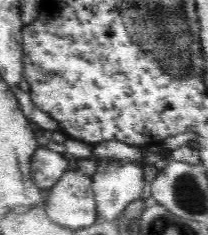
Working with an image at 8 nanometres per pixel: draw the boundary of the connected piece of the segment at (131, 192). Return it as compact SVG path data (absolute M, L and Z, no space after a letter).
M67 137L64 142L65 149L72 157L88 159L95 164L95 171L91 174L92 188L95 194L98 215L103 218L115 217L132 201L139 200L145 186L145 164L139 160L119 159L99 156L93 144L83 140Z

